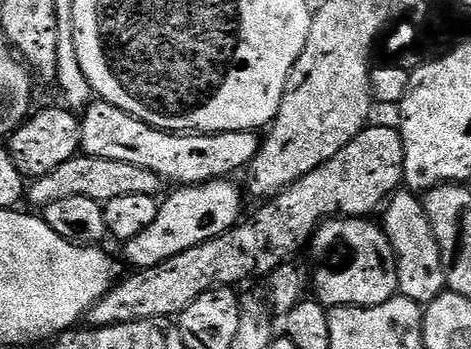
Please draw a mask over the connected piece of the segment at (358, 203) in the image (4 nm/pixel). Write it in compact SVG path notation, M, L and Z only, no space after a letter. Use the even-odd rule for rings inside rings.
M370 125L360 131L331 161L319 165L319 169L311 169L307 177L299 177L287 189L262 202L261 207L253 216L242 218L236 227L219 237L211 237L211 241L203 241L203 245L195 245L195 249L187 249L187 253L179 253L179 257L171 257L171 261L163 261L145 271L134 270L133 275L122 278L116 286L101 298L98 303L91 305L87 316L88 326L106 327L131 321L147 321L148 319L173 319L180 317L195 301L195 297L203 297L203 293L214 291L217 287L233 287L252 275L268 277L277 267L290 262L293 254L301 246L312 240L318 227L328 219L363 219L373 217L380 212L385 204L397 194L404 184L405 170L403 169L403 137L396 126L376 127Z

